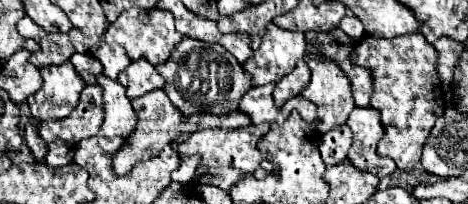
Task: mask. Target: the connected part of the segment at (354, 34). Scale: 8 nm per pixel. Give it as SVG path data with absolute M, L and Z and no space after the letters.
M345 16L338 27L354 40L359 40L364 35L364 26L356 16Z

